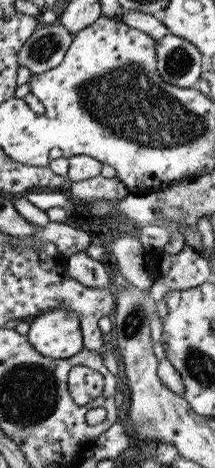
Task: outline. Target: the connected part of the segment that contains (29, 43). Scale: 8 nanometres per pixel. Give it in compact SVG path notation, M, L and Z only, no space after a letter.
M54 22L50 25L40 23L18 49L17 63L28 68L32 75L54 68L60 64L71 40L71 34L60 23Z

